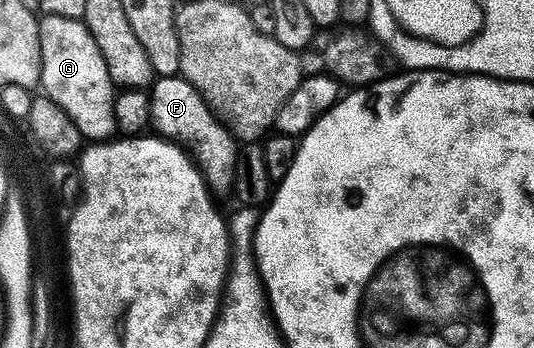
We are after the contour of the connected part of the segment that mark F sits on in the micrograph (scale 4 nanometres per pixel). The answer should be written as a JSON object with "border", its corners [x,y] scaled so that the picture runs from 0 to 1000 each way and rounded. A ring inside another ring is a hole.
{"border":[[[303,218],[287,227],[281,244],[285,279],[283,365],[309,402],[320,402],[343,420],[371,468],[382,514],[406,555],[419,552],[442,526],[442,451],[446,405],[427,365],[393,316],[393,305],[356,247],[343,218]]]}

